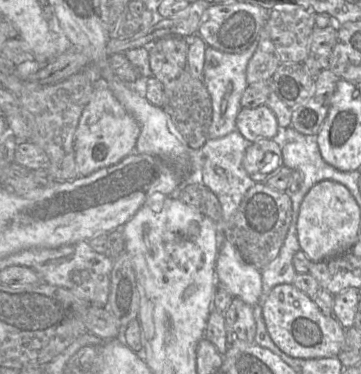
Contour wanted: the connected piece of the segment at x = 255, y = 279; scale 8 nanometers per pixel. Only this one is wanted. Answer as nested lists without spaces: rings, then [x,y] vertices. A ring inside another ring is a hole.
[[[222,238],[217,255],[216,278],[233,298],[239,298],[250,306],[261,300],[261,269],[248,263],[238,249],[225,238]]]

